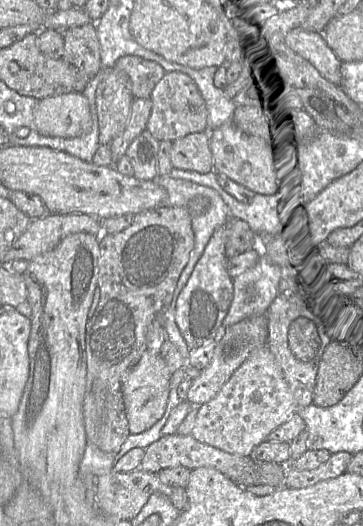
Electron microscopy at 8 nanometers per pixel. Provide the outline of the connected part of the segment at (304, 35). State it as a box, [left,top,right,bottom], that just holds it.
[285,29,342,86]

